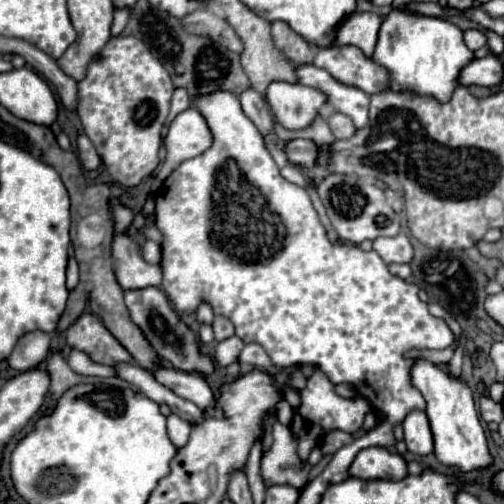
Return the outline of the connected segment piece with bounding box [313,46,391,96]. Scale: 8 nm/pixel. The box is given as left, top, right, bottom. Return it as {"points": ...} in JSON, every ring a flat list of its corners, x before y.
{"points":[[355,46,321,48,313,64,327,70,337,82,361,88,369,96,391,88,387,86,387,70,367,58,363,50,355,50]]}

